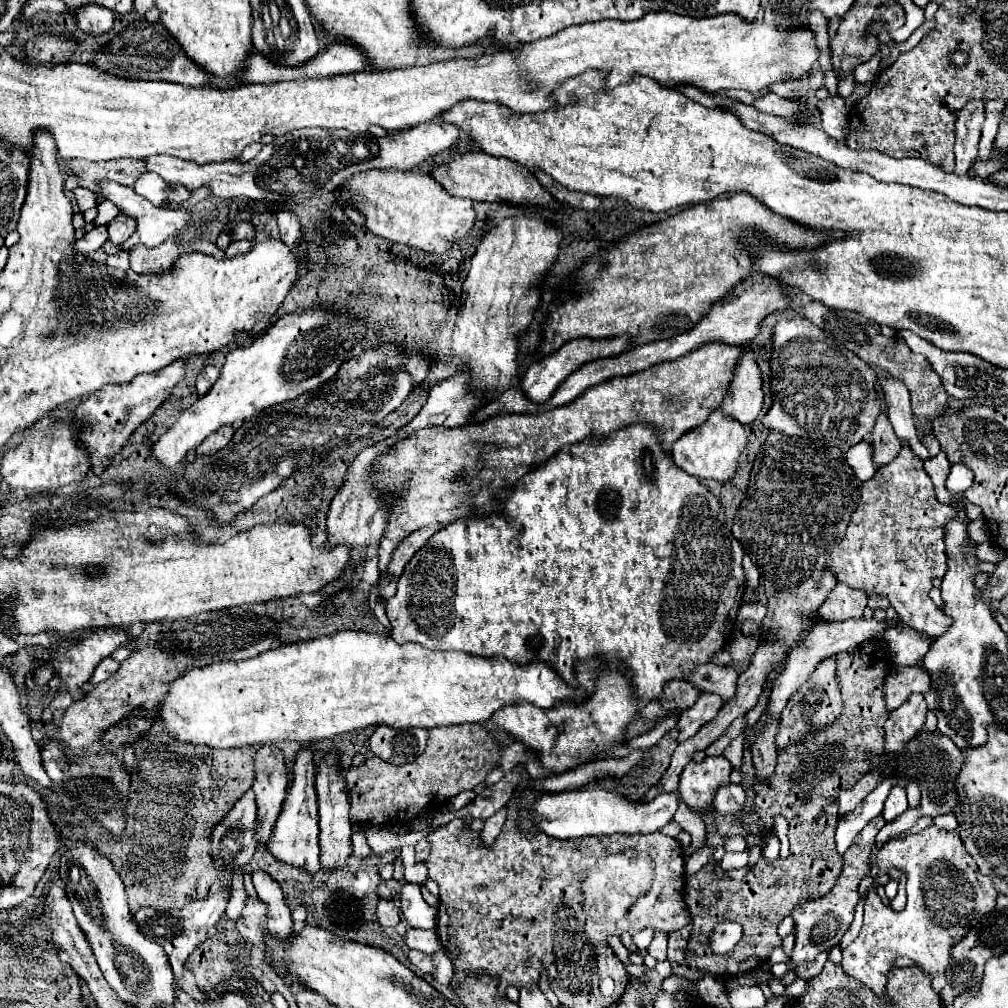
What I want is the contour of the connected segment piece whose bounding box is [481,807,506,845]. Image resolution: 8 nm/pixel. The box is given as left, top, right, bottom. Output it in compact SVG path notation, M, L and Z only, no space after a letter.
M502 807L500 811L496 811L492 817L485 820L484 829L481 830L482 839L490 845L492 841L500 834L504 822L506 820L506 809Z

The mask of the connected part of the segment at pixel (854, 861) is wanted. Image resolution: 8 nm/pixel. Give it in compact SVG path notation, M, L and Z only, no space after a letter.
M878 815L856 835L854 843L842 855L842 859L844 859L842 873L840 873L840 877L838 877L838 881L836 881L836 885L832 887L830 893L794 909L792 919L796 923L796 929L794 929L796 945L794 945L792 957L788 959L788 967L798 967L802 961L812 961L818 953L839 944L842 935L848 931L848 927L854 921L854 907L856 907L858 897L860 897L860 891L858 891L860 881L868 875L870 853L872 853L872 847L876 845L876 835L884 825L886 825L886 819L882 815Z

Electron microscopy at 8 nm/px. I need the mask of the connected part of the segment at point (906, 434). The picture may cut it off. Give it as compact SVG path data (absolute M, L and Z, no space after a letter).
M892 375L882 377L880 385L882 385L882 391L884 391L884 401L886 401L886 405L888 405L888 419L890 419L892 427L894 427L896 435L898 435L900 439L908 441L910 447L912 447L912 451L914 451L918 457L928 459L930 453L928 453L928 449L918 441L918 435L916 435L908 389L904 387L902 381L898 381L898 379L892 377Z

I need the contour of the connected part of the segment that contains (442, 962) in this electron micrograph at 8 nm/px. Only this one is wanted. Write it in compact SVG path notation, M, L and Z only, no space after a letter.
M446 951L434 955L434 967L436 967L436 975L434 975L434 977L436 977L442 985L448 985L448 983L452 981L452 961L450 961L450 957L446 955Z

